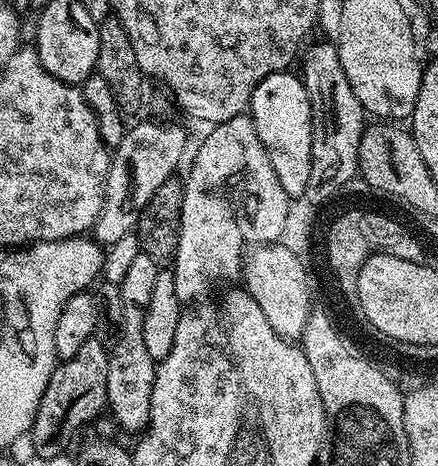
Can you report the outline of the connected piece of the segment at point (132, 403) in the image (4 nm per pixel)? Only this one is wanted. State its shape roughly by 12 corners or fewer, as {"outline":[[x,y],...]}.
{"outline":[[141,252],[122,278],[120,341],[108,354],[107,411],[128,432],[148,427],[154,358],[144,305],[162,270]]}

